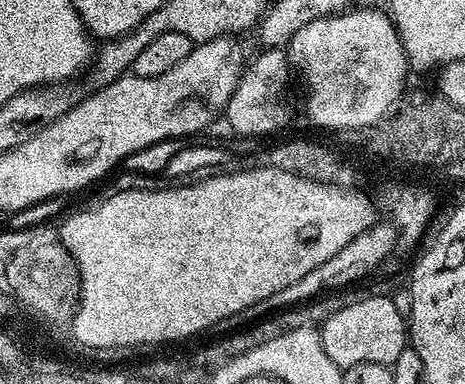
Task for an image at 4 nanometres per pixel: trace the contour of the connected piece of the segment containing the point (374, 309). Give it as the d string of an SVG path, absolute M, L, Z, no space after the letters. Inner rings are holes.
M368 295L364 299L360 299L360 303L352 303L352 307L344 307L344 311L336 311L336 315L332 315L328 320L322 322L320 332L322 346L328 359L332 359L332 363L336 363L339 367L360 363L380 363L393 366L394 361L400 359L400 351L404 351L408 347L407 318L402 317L400 311L396 311L394 302L389 296Z

